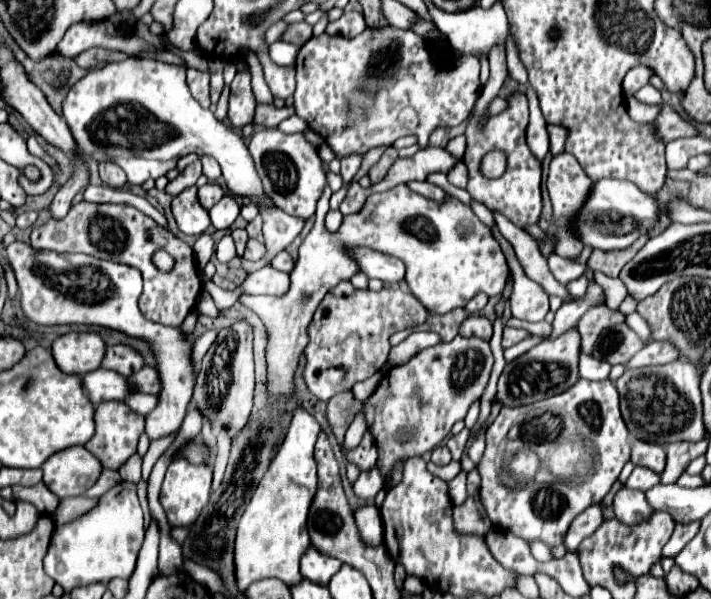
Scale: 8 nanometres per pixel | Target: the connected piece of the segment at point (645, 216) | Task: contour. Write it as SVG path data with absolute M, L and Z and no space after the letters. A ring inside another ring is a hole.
M601 180L593 186L591 196L577 218L579 236L591 248L601 250L629 248L647 230L653 230L653 226L659 222L659 214L661 204L655 194L645 194L643 190L637 190L633 182Z

